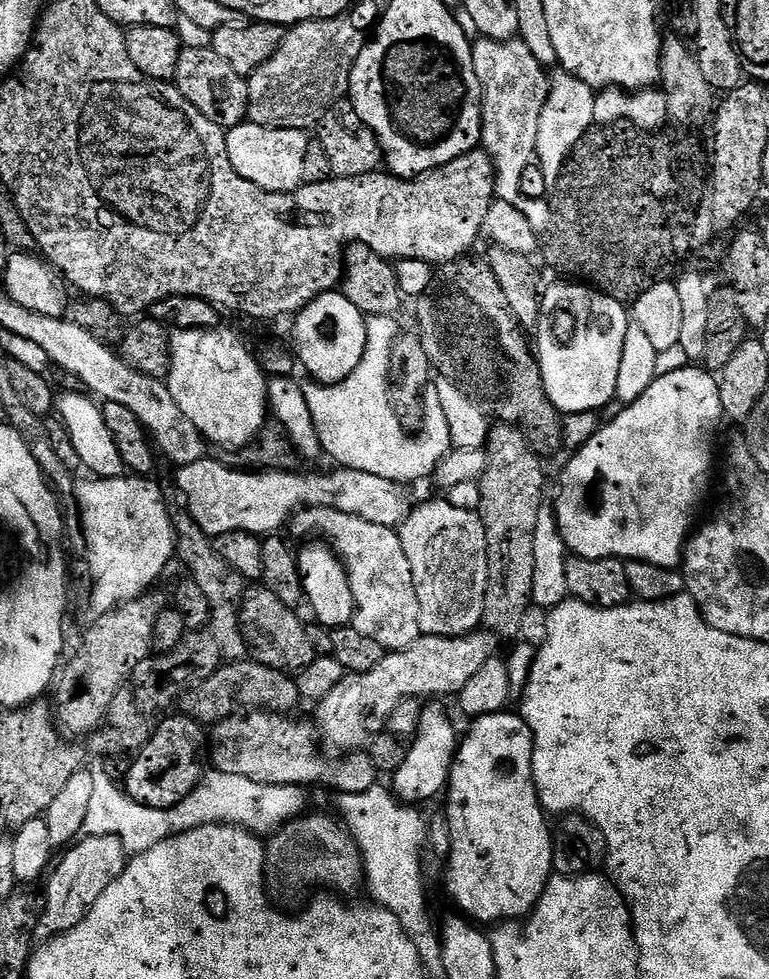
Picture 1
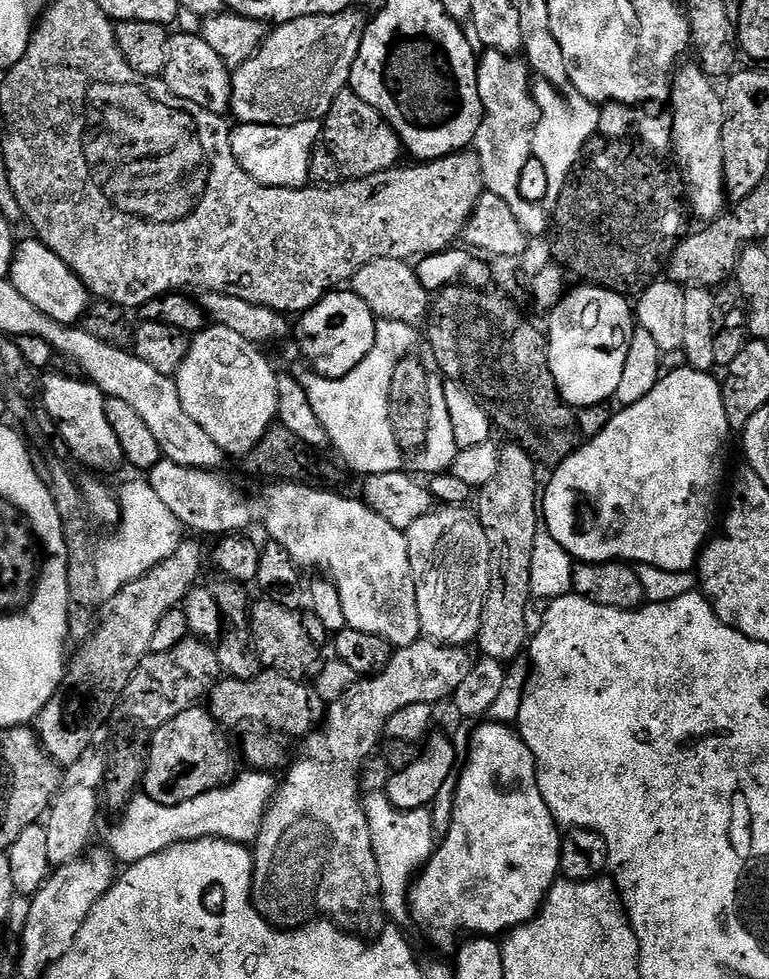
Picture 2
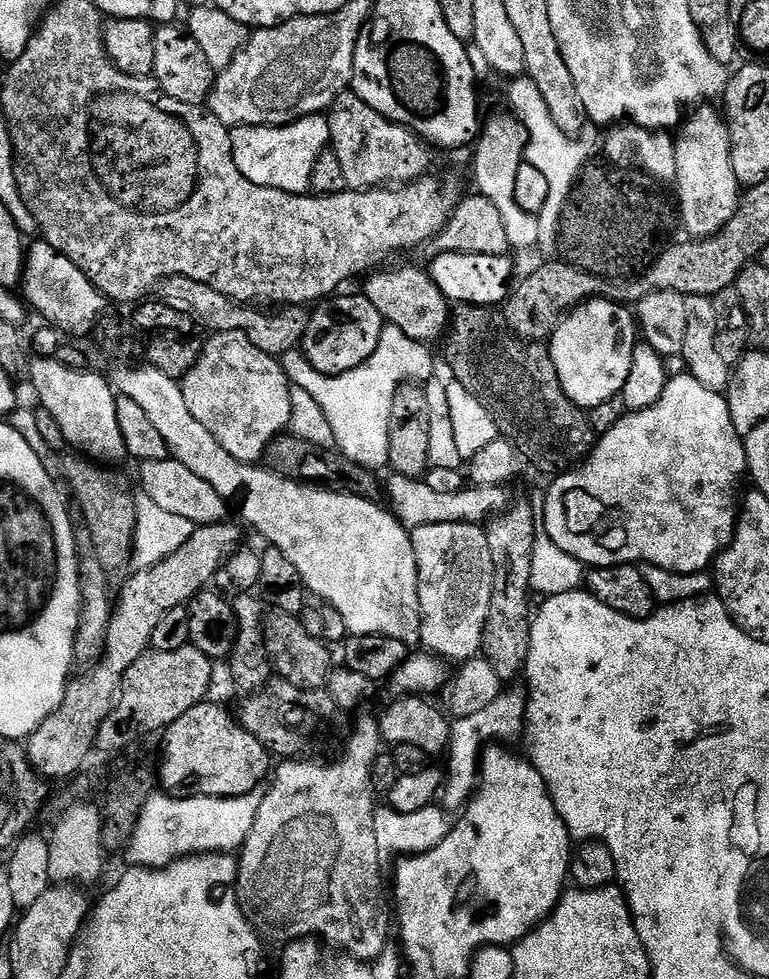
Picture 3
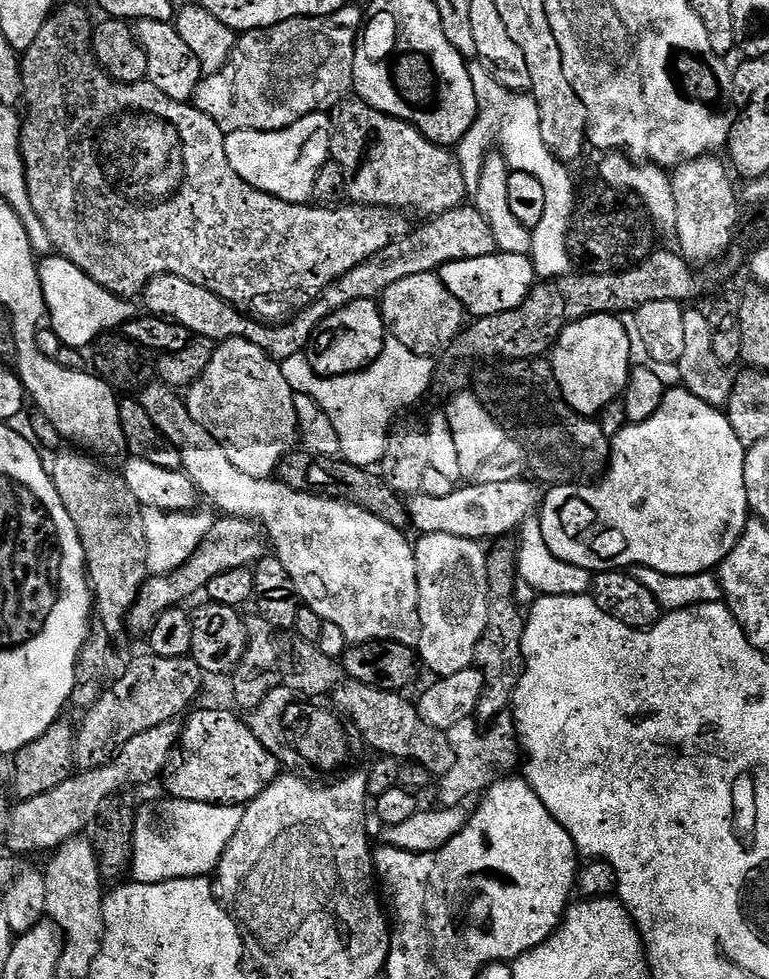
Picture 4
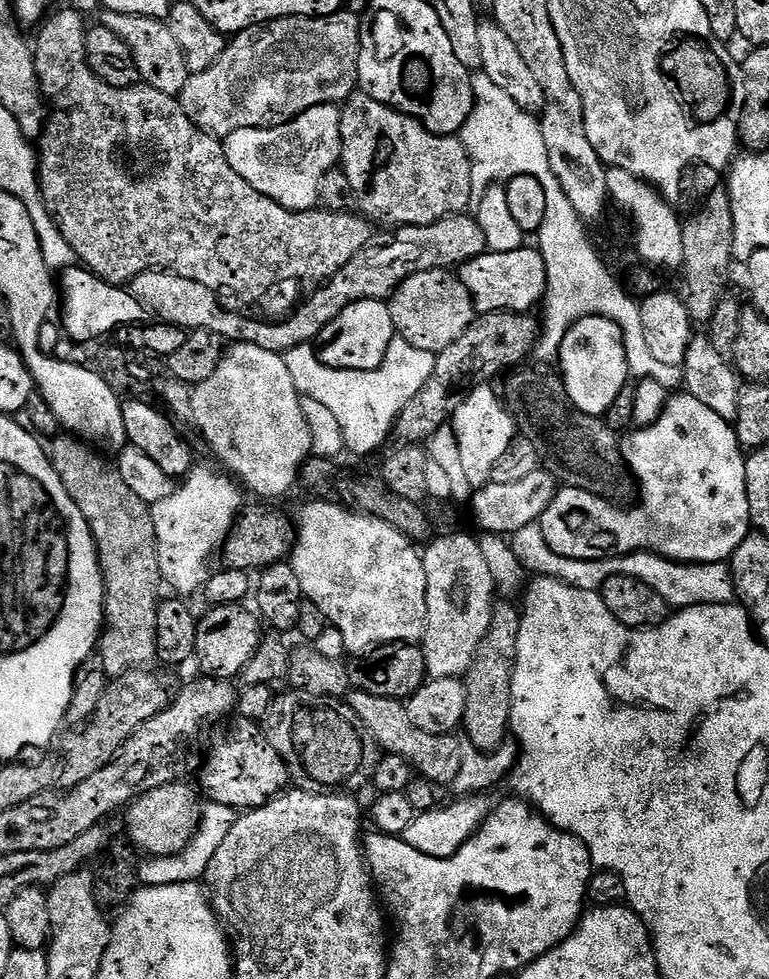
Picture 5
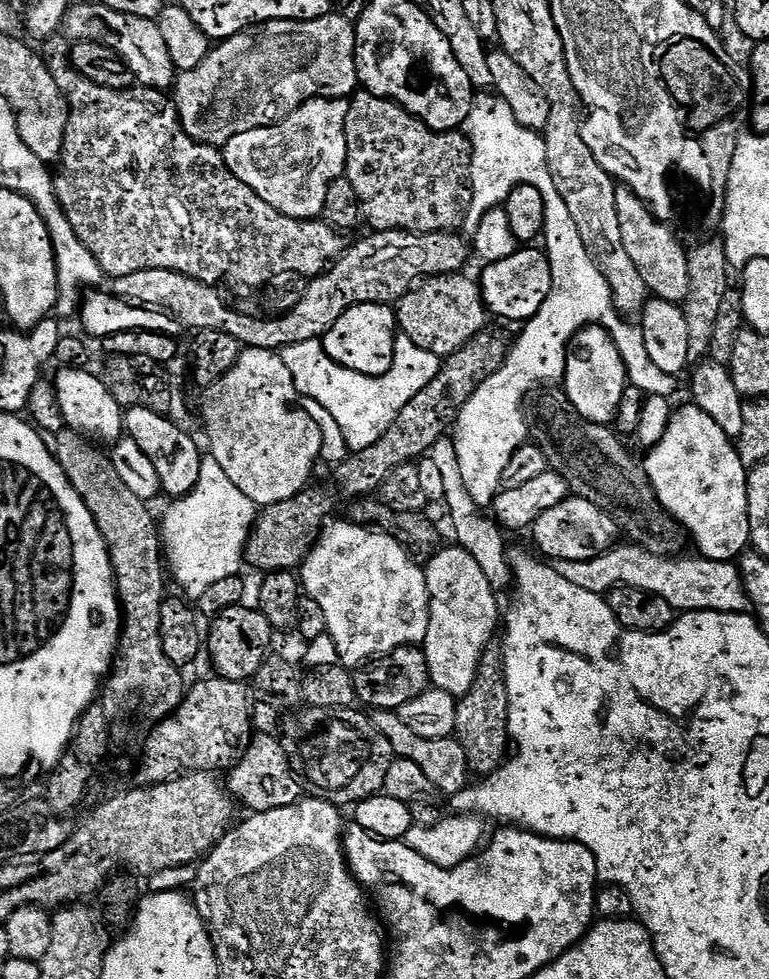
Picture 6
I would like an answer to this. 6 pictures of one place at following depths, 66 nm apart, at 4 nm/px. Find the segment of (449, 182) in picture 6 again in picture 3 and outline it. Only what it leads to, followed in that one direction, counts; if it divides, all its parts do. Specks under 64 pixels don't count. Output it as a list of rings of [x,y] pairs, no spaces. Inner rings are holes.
[[[349,90],[338,94],[326,113],[330,126],[330,150],[338,154],[338,163],[346,173],[349,189],[382,188],[411,184],[429,175],[432,156],[429,145],[421,141],[415,132],[387,120],[378,110],[366,106],[362,98]]]

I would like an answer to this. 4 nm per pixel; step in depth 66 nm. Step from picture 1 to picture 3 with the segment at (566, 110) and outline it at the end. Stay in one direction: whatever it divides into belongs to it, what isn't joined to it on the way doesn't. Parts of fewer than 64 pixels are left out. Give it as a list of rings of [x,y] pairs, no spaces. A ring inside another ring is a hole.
[[[527,76],[517,77],[511,81],[511,84],[512,86],[508,90],[508,102],[512,108],[510,109],[511,113],[519,120],[525,133],[525,161],[534,166],[536,170],[541,171],[546,177],[546,182],[549,183],[549,197],[546,198],[546,203],[542,206],[538,217],[540,221],[538,248],[539,251],[555,253],[557,251],[556,235],[560,233],[560,215],[574,184],[579,179],[588,150],[587,147],[574,142],[575,139],[570,137],[569,133],[561,131],[556,126],[556,123],[550,118],[550,112],[546,109],[546,104],[533,79]]]

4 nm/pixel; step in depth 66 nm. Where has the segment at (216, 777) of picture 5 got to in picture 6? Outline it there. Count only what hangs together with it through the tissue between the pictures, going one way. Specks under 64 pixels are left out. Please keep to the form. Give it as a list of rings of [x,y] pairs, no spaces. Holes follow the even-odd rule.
[[[272,734],[253,735],[251,744],[243,749],[242,755],[231,765],[227,773],[226,787],[237,805],[245,804],[249,813],[265,812],[266,810],[282,810],[282,806],[294,806],[305,795],[306,790],[300,785],[300,779],[290,770],[288,755],[284,752],[283,743],[275,740]]]

